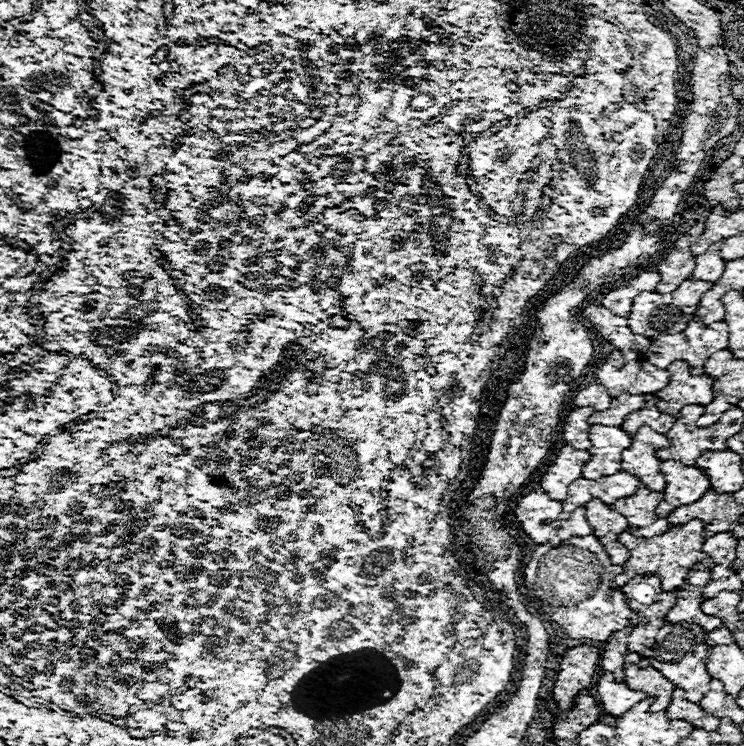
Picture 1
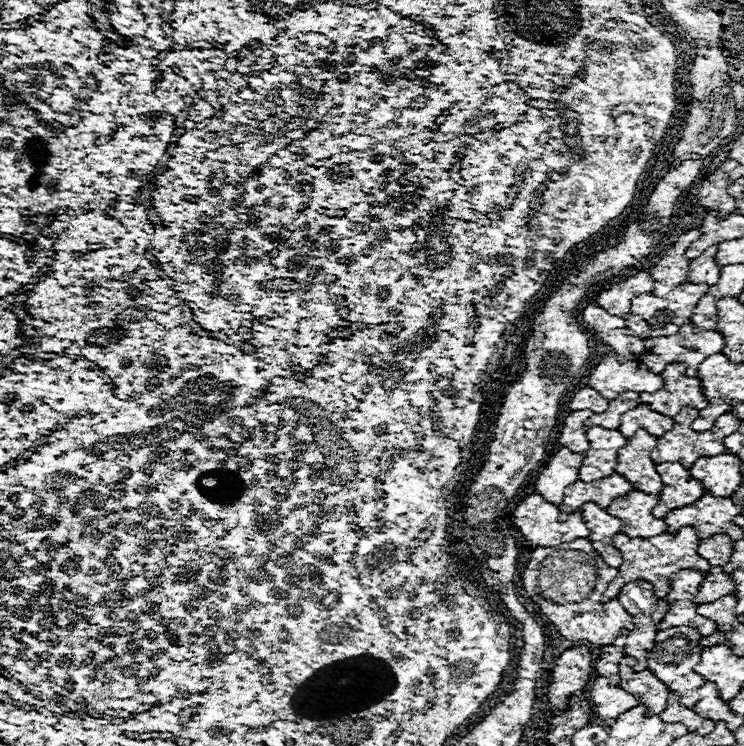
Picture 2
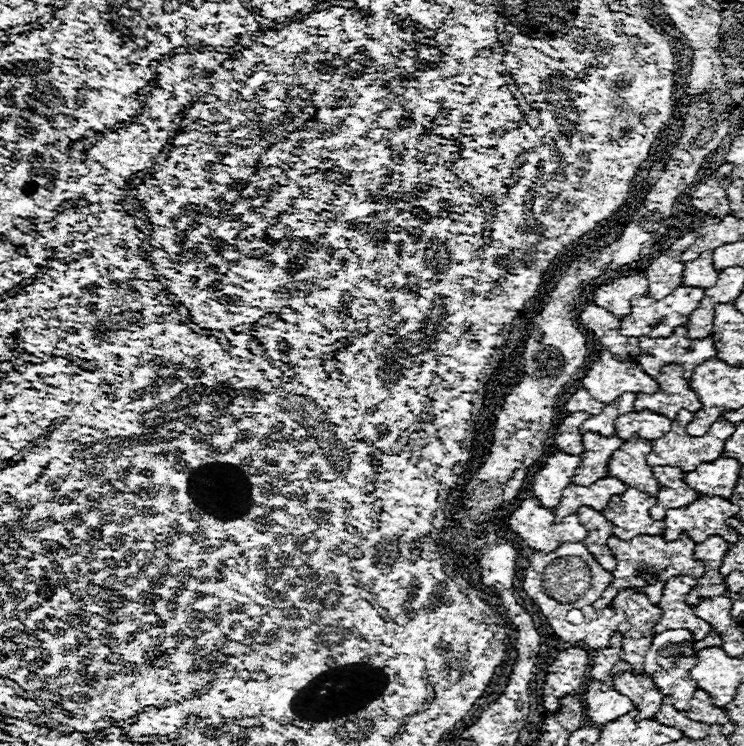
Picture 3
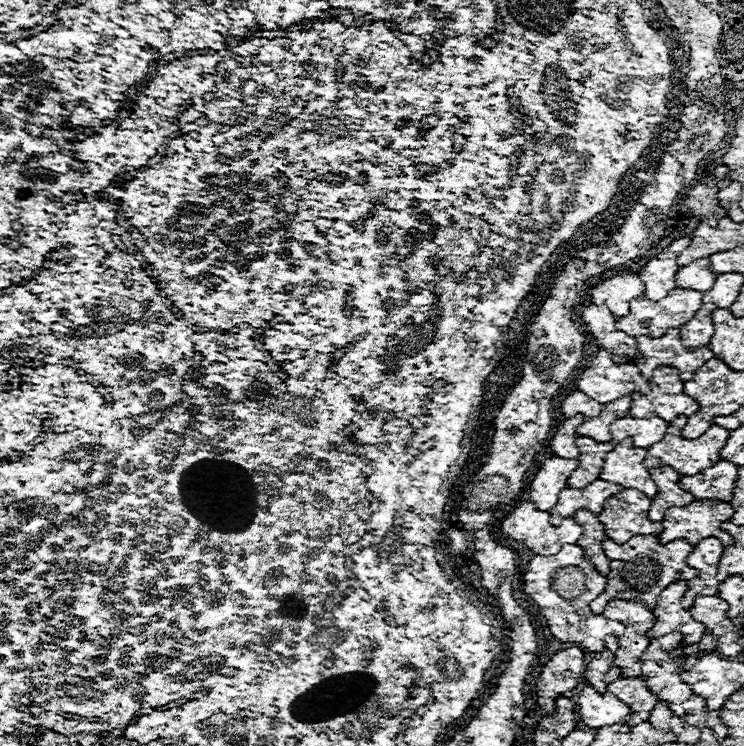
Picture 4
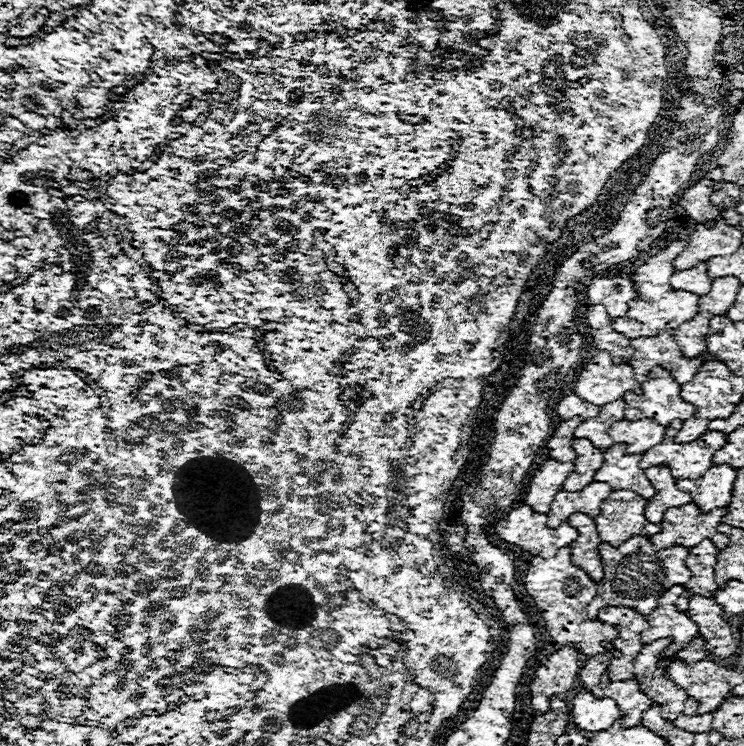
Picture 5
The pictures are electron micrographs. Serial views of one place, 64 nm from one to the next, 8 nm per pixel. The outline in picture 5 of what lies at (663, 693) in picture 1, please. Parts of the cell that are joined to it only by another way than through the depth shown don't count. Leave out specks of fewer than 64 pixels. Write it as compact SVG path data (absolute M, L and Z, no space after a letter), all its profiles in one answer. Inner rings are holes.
M636 680L612 682L604 688L604 696L612 698L620 708L620 726L636 726L642 714L654 704L646 694L640 692Z

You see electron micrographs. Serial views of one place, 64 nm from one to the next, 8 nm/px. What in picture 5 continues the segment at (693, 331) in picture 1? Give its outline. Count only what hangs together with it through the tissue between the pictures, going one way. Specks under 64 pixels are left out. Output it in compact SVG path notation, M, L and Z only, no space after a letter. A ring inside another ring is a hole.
M668 330L652 338L634 338L630 346L634 348L634 354L628 360L628 364L634 368L634 374L638 378L644 378L654 366L662 366L674 376L678 384L684 384L690 382L696 370L710 358L710 354L704 354L696 360L682 358L678 344L674 342Z

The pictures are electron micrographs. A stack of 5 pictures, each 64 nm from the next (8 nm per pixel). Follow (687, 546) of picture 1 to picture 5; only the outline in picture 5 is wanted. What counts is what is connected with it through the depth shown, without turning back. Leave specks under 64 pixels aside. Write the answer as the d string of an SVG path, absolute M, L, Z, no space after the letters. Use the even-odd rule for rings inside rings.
M630 538L618 548L612 548L602 542L600 558L604 568L604 578L598 582L598 592L586 608L588 616L596 618L598 610L606 606L630 606L638 614L648 616L656 608L656 600L670 586L684 586L690 580L690 570L684 566L686 556L688 556L688 548L682 546L672 546L668 550L656 552L652 550L648 538Z

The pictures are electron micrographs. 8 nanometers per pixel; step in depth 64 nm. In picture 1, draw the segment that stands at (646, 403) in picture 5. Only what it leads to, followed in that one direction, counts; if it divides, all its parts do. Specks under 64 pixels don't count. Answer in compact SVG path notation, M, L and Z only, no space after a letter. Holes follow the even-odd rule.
M672 362L668 366L670 372L670 382L660 394L654 394L658 400L666 404L656 404L656 408L662 414L676 416L682 406L688 404L710 404L712 402L712 378L708 376L690 376L690 366L688 362Z

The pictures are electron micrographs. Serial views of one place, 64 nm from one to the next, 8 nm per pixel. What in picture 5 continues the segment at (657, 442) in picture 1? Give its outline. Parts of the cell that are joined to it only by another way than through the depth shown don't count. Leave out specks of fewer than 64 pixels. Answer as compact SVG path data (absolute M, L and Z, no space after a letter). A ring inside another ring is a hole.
M614 444L604 452L604 464L596 472L596 482L608 482L614 490L632 490L642 498L652 498L656 490L650 486L640 468L642 454L628 456L624 444Z

